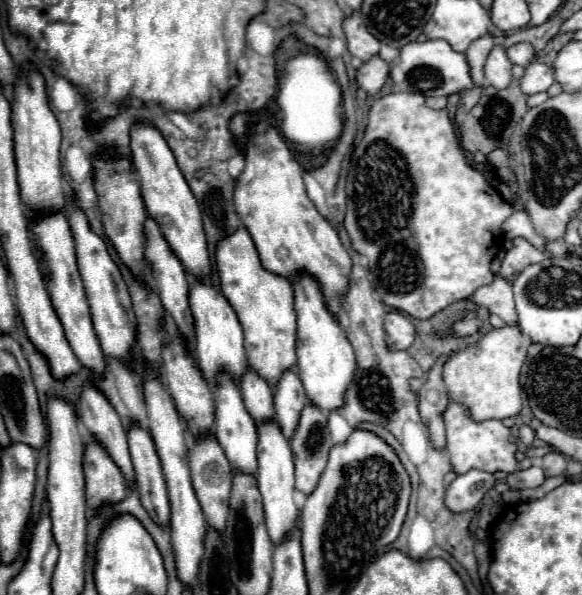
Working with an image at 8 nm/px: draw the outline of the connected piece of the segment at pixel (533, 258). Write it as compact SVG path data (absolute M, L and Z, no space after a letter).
M513 239L513 249L509 249L509 251L505 253L499 273L503 275L503 279L507 279L509 283L513 283L515 277L517 277L527 265L541 263L541 261L545 261L547 257L549 257L549 255L547 255L545 251L535 249L529 241L525 241L525 239Z

